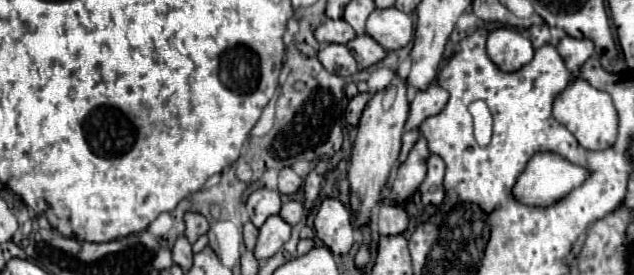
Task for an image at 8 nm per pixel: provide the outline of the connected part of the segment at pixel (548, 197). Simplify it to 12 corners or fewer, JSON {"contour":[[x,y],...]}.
{"contour":[[540,150],[512,198],[546,208],[590,176],[588,168]]}

